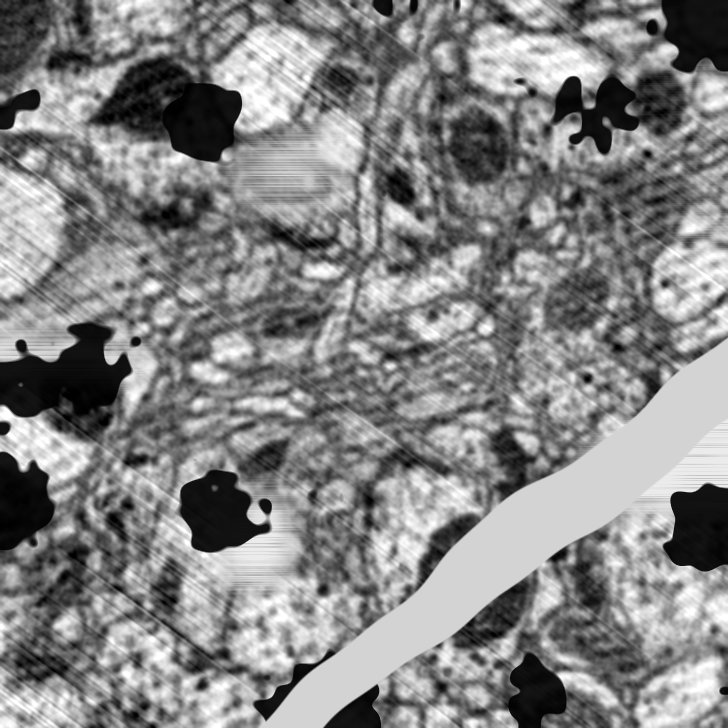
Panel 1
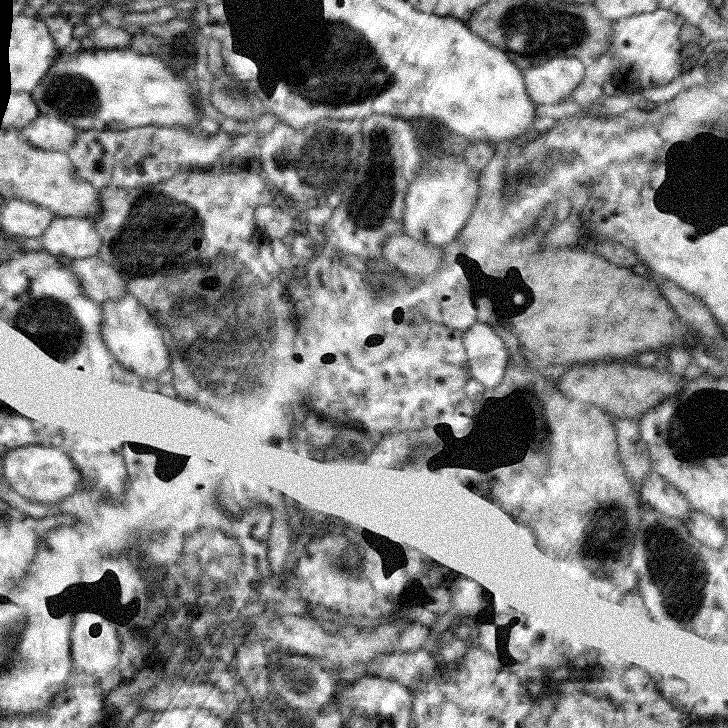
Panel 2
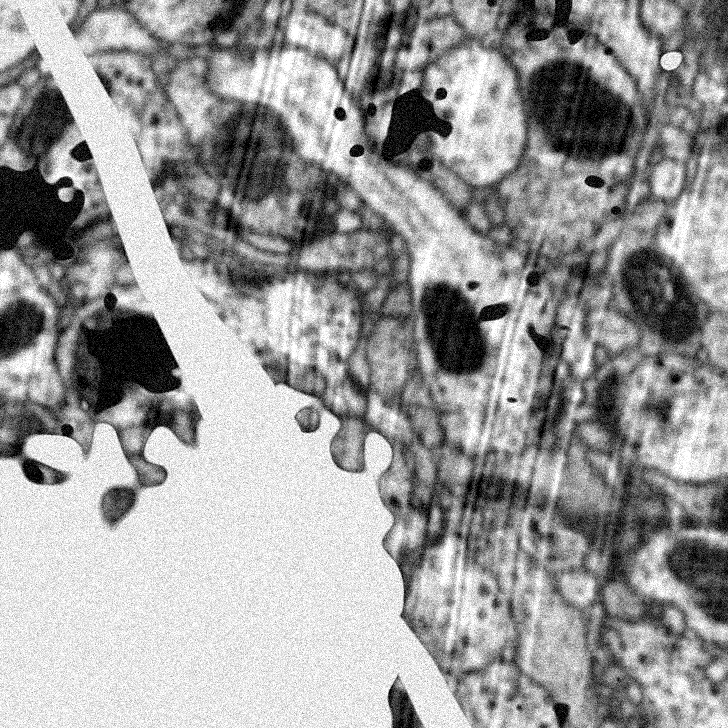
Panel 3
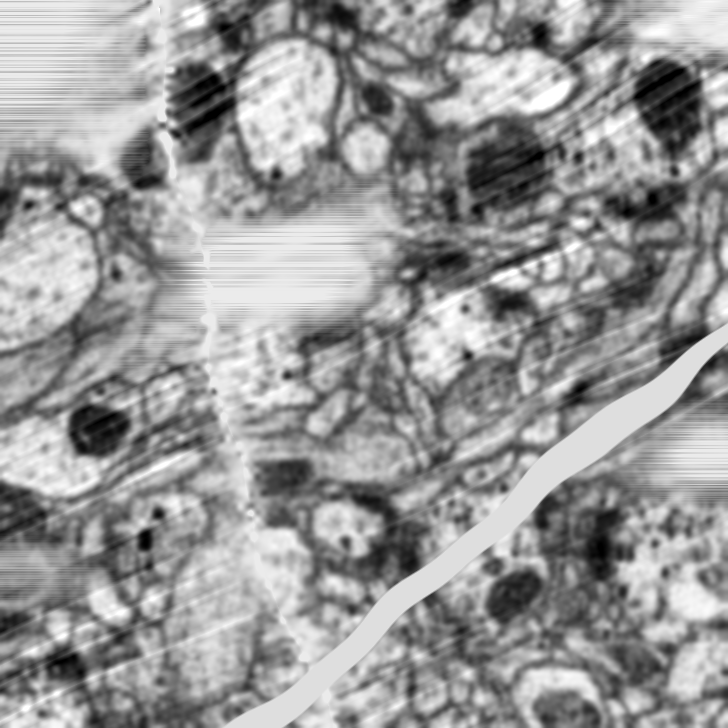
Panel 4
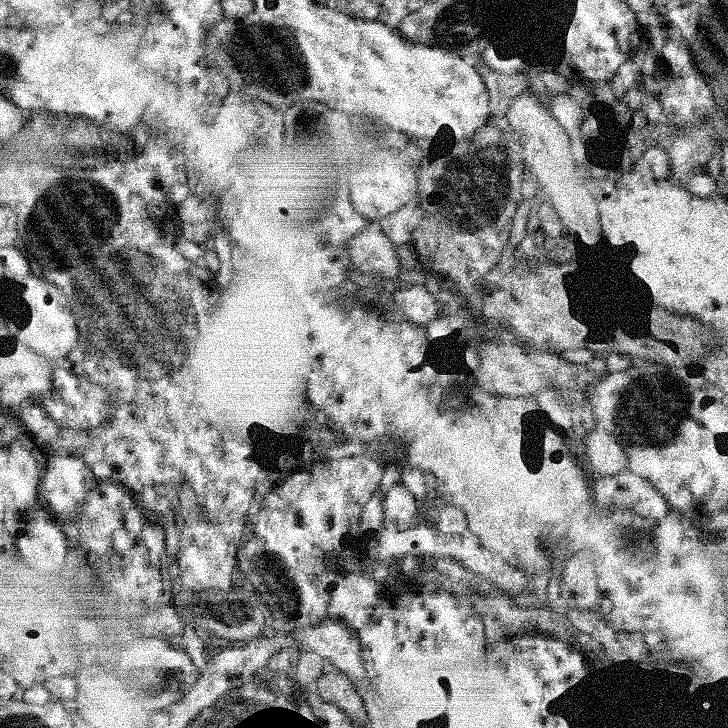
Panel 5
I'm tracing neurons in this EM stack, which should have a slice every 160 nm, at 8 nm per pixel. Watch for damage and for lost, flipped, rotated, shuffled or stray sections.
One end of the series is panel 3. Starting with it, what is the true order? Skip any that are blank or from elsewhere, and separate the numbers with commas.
3, 4, 1, 5, 2

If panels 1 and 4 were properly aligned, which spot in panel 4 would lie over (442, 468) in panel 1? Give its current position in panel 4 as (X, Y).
(474, 501)

